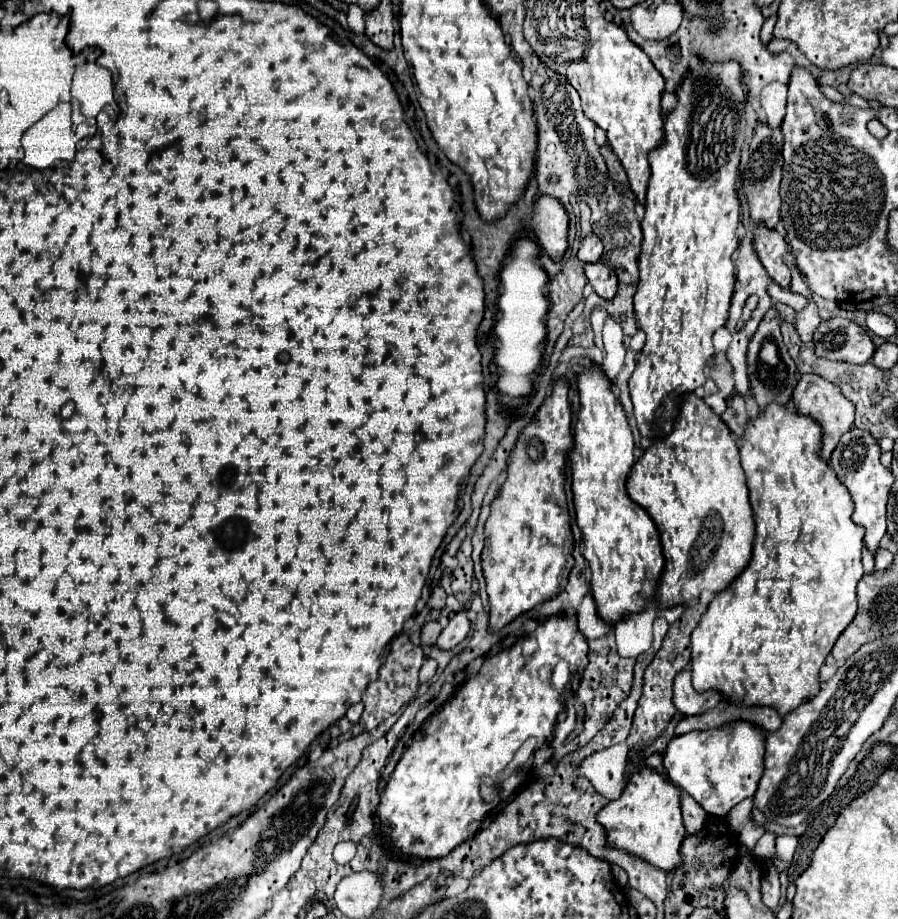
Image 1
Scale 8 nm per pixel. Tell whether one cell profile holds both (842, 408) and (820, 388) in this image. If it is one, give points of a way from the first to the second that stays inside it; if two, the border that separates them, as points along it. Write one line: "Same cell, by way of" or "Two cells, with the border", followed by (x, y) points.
Same cell, by way of (842, 406)

